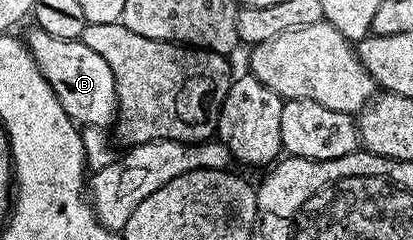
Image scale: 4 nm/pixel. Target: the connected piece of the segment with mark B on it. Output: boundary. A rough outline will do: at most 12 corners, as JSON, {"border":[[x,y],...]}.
{"border":[[23,36],[74,124],[117,114],[111,66],[80,40]]}

